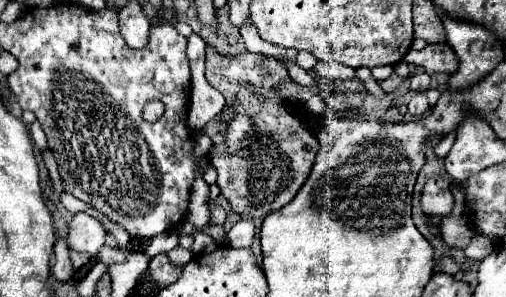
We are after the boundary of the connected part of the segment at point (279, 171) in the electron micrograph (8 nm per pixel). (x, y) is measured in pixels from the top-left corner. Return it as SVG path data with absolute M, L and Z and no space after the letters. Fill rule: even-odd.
M207 44L205 67L208 83L224 95L226 105L236 111L236 117L246 115L254 123L254 135L244 141L244 147L238 153L226 151L228 121L222 121L220 113L206 123L204 133L212 139L210 155L212 165L218 171L216 183L234 213L248 215L248 219L264 219L268 213L278 211L296 197L314 165L320 143L310 115L304 115L310 111L306 111L304 107L296 107L296 111L292 111L292 105L296 105L298 101L284 99L280 95L276 85L288 79L288 69L274 57L264 57L258 53L225 57ZM226 163L230 163L230 167L226 167Z

